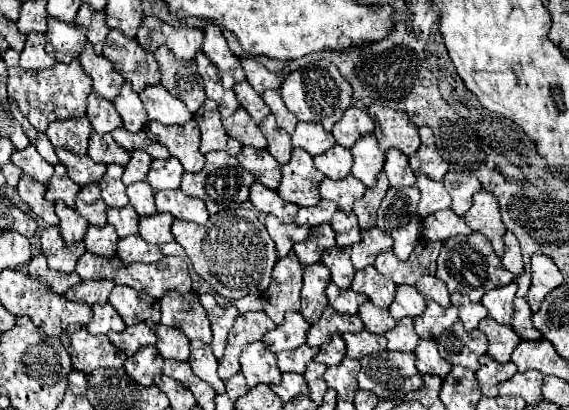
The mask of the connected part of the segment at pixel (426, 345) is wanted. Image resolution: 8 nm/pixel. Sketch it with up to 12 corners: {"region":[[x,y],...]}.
{"region":[[420,341],[414,355],[422,375],[444,379],[452,365],[436,341]]}

